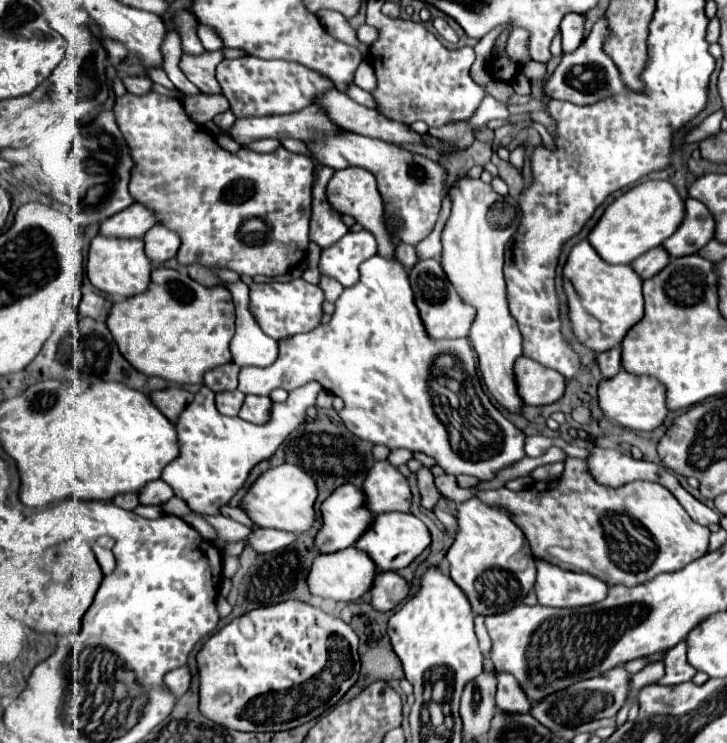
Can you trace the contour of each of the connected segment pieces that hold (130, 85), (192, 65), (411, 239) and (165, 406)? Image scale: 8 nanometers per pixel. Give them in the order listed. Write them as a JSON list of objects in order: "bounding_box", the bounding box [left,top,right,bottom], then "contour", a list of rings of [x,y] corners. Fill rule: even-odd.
[{"bounding_box":[123,77,151,95],"contour":[[[123,77],[123,85],[133,95],[145,95],[151,91],[151,79],[147,77]]]},{"bounding_box":[179,49,223,95],"contour":[[[223,49],[213,51],[213,53],[203,53],[203,55],[197,55],[197,57],[183,55],[179,67],[185,73],[185,77],[193,85],[197,85],[203,93],[219,95],[221,87],[215,79],[215,67],[217,67],[217,63],[221,63],[221,59],[223,59]]]},{"bounding_box":[307,133,449,245],"contour":[[[343,133],[337,137],[327,137],[321,139],[319,143],[307,147],[315,153],[315,157],[331,167],[331,169],[345,169],[349,165],[359,165],[371,171],[381,187],[381,197],[385,205],[385,215],[393,215],[401,219],[399,227],[389,227],[389,233],[399,237],[403,243],[417,245],[421,239],[425,239],[439,217],[443,197],[447,195],[449,189],[449,175],[447,169],[441,163],[433,163],[433,159],[425,159],[425,155],[413,155],[409,151],[401,151],[401,147],[385,143],[381,139],[371,139],[371,137],[361,137],[357,133]]]},{"bounding_box":[151,389,193,423],"contour":[[[163,389],[153,391],[151,401],[171,423],[175,423],[179,413],[193,401],[193,395],[185,389]]]}]

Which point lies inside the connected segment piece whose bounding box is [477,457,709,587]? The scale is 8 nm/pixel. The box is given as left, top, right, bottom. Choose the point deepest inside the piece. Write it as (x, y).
(631, 533)

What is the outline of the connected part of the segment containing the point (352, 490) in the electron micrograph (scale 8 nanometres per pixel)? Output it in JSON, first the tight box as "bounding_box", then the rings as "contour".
{"bounding_box":[315,485,373,553],"contour":[[[341,485],[323,501],[323,505],[321,505],[321,521],[323,523],[321,523],[319,533],[315,535],[315,543],[317,543],[321,553],[335,553],[335,551],[341,551],[345,547],[351,547],[365,533],[365,529],[371,525],[373,515],[365,507],[363,491],[359,487]]]}

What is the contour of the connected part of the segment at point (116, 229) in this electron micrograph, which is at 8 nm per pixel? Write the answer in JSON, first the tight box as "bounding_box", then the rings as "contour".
{"bounding_box":[99,203,155,239],"contour":[[[133,203],[125,211],[113,215],[113,219],[105,219],[99,225],[99,233],[105,237],[119,239],[139,239],[155,225],[155,217],[141,203]]]}

